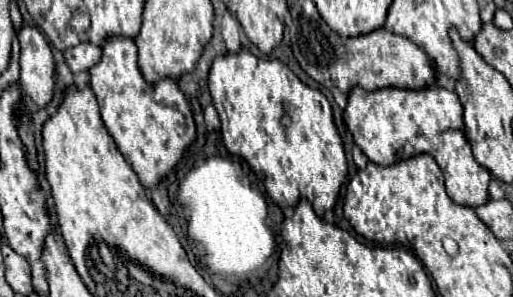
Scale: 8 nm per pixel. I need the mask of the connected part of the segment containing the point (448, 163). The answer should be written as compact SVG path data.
M436 83L422 89L386 87L364 91L362 87L352 87L344 109L344 123L356 145L372 163L392 165L412 155L428 153L440 165L446 179L446 191L452 201L466 207L478 207L488 201L490 173L472 157L470 143L464 135L462 103L454 91Z

